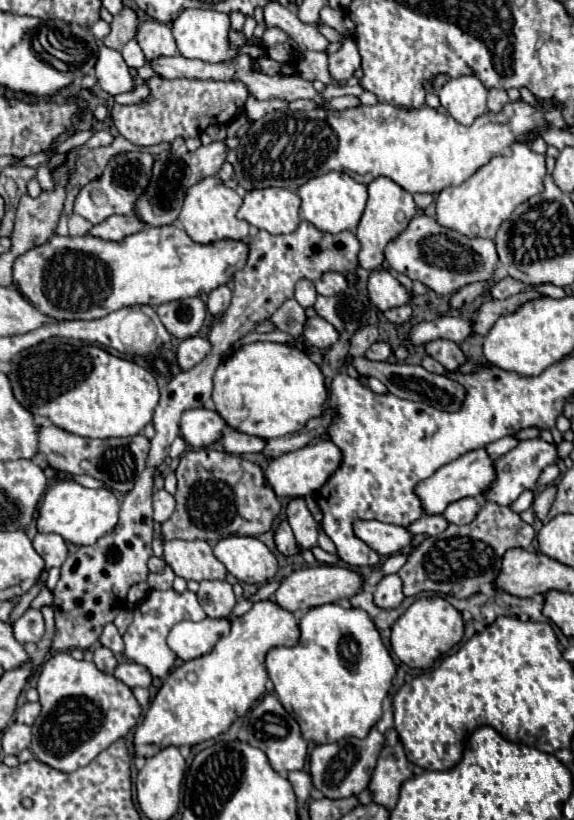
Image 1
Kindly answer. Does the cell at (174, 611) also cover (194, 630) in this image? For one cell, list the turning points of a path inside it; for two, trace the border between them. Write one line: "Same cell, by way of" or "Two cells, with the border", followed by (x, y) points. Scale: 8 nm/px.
Two cells, with the border (178, 658), (177, 654), (169, 647), (169, 644), (167, 643), (167, 639), (169, 633), (171, 632), (171, 629), (181, 621), (202, 621), (207, 617)

